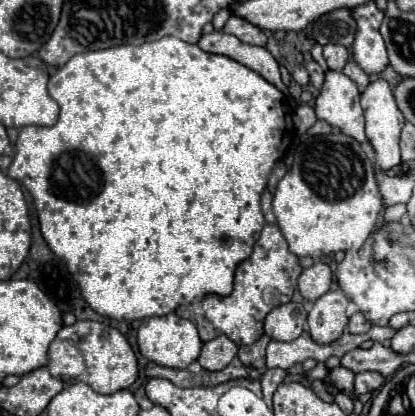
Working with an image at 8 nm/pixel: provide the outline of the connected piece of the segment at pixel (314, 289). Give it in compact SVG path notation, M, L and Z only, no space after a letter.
M315 262L313 266L305 268L297 280L299 284L299 292L305 300L311 300L315 302L319 296L323 296L325 292L329 292L331 288L331 280L333 280L333 274L331 274L331 268L323 262Z

